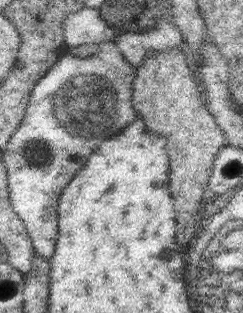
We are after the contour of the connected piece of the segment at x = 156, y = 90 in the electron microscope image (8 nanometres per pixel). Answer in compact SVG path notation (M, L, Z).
M180 47L166 51L150 51L141 66L135 68L133 109L137 118L146 122L149 132L166 140L170 162L170 190L176 208L178 244L196 237L196 212L203 201L208 180L214 168L214 158L226 146L224 132L216 125L214 116L198 92L197 82L190 72L186 56Z

